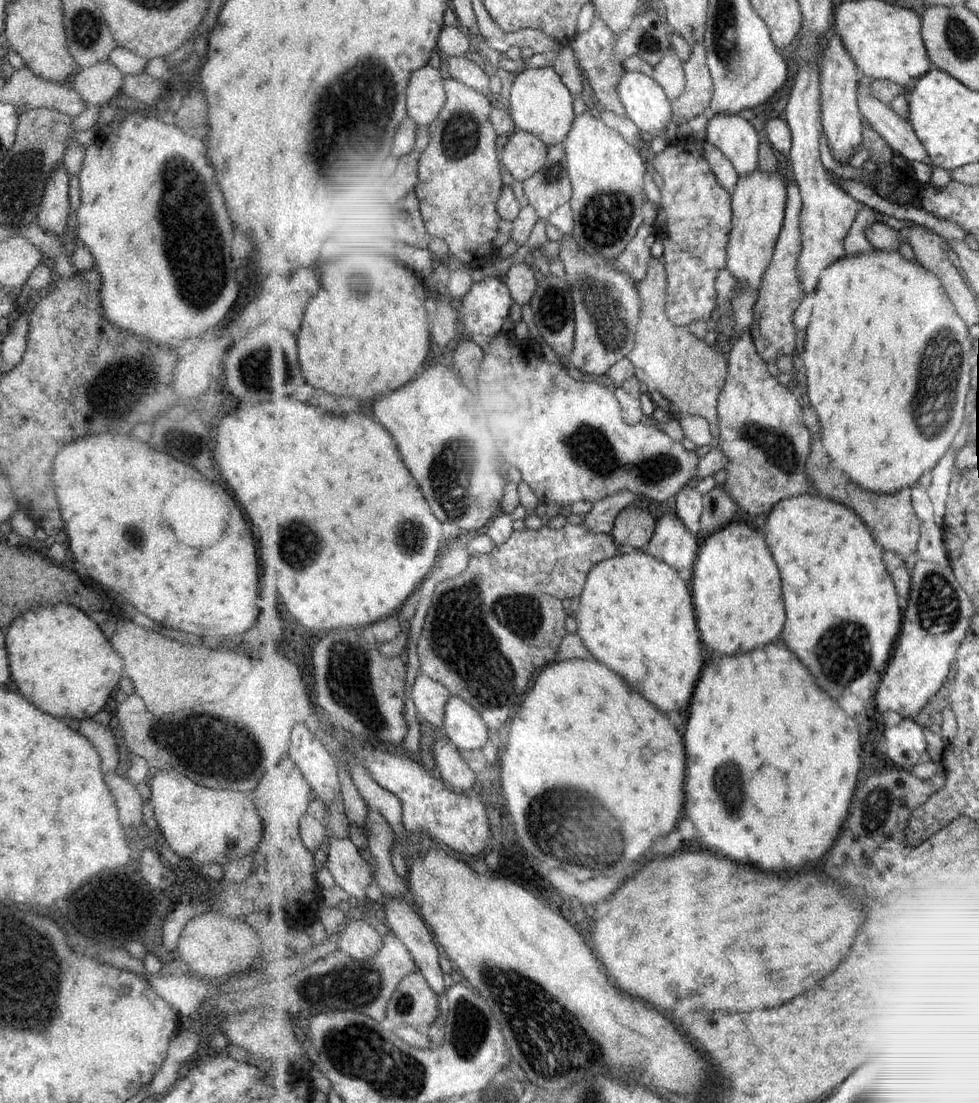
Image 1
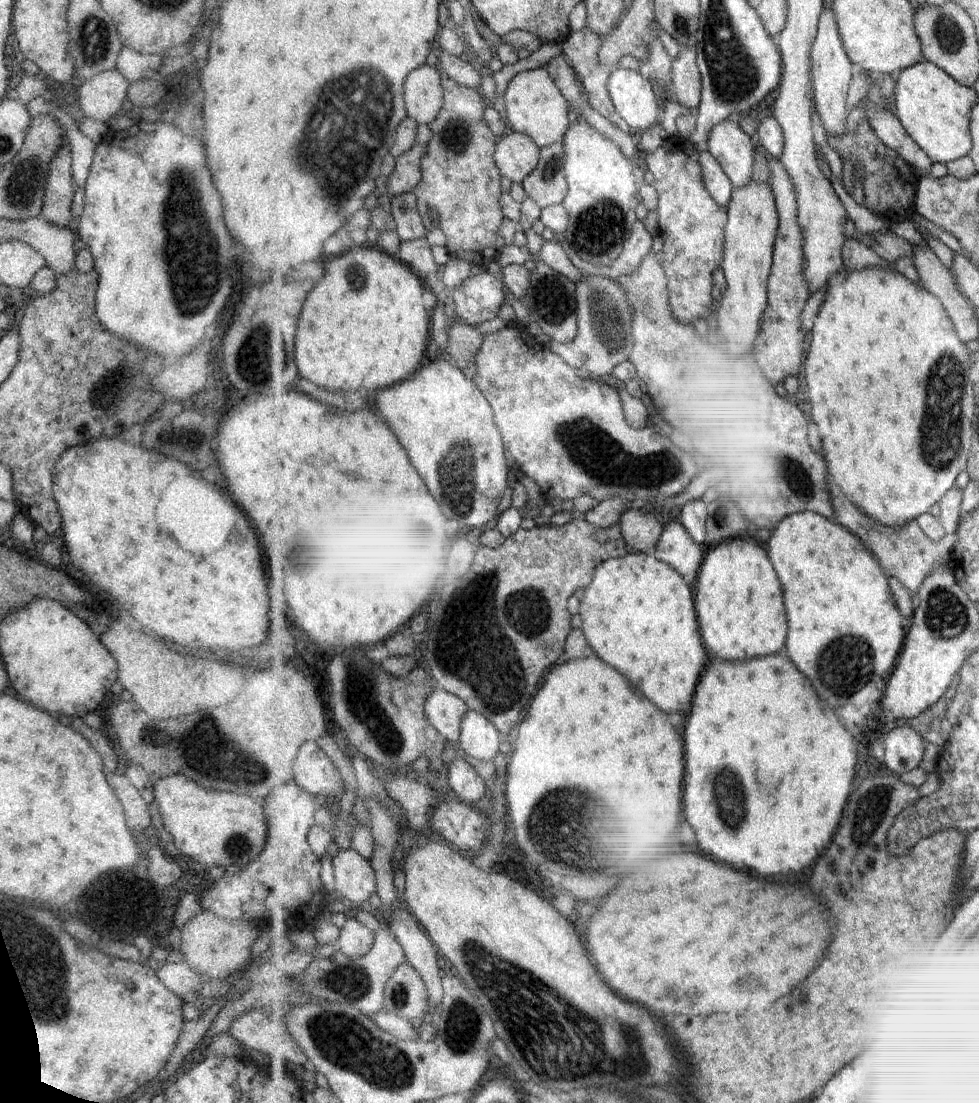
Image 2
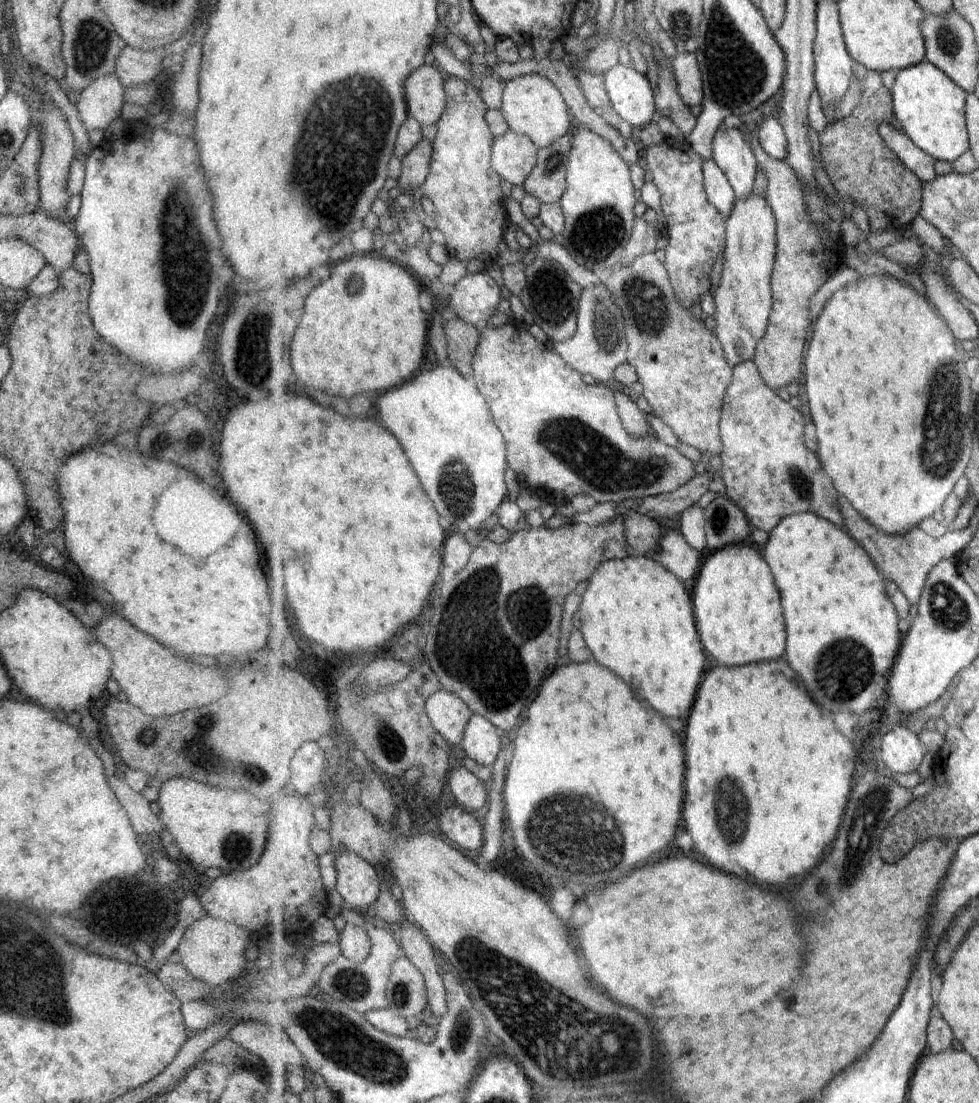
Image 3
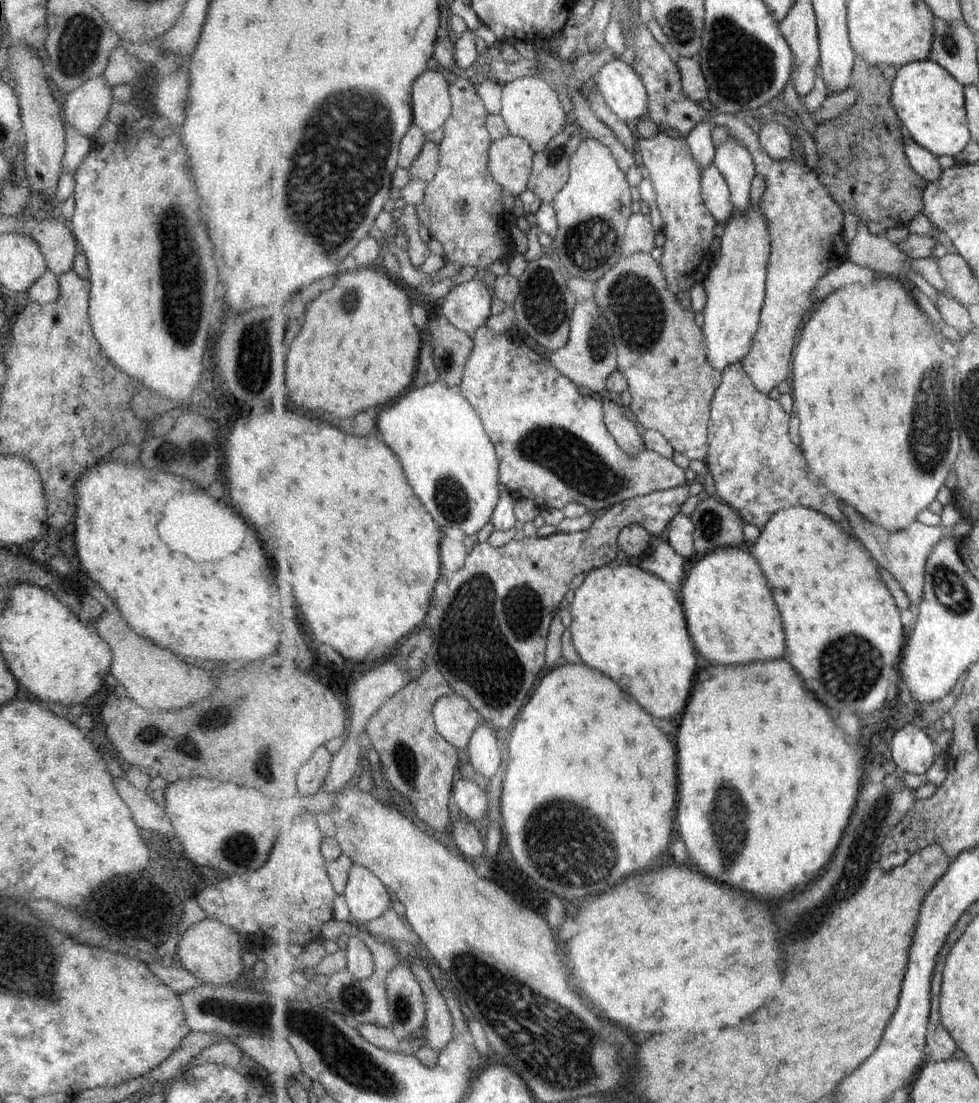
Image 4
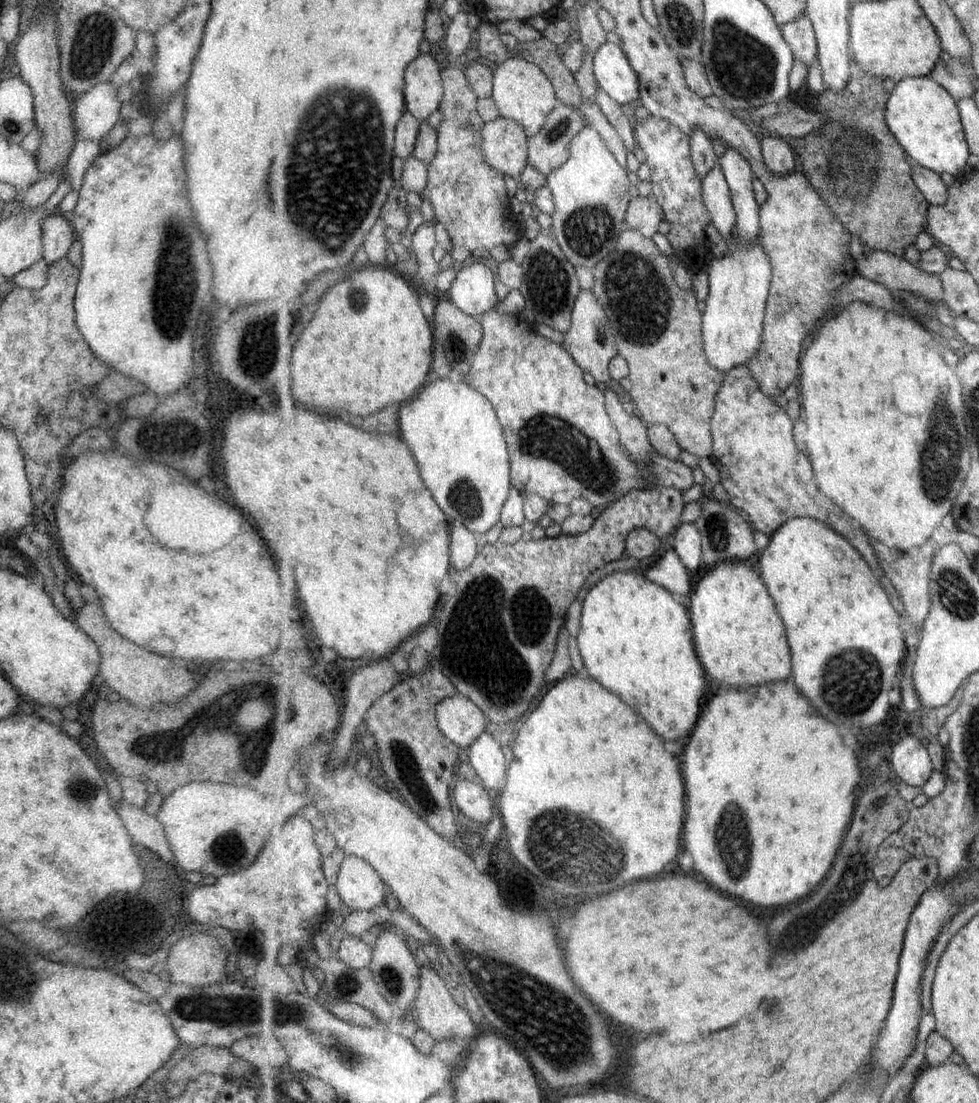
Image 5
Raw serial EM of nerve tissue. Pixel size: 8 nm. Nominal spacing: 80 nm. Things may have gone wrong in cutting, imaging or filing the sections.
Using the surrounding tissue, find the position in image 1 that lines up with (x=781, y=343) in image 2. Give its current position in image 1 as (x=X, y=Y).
(x=778, y=331)

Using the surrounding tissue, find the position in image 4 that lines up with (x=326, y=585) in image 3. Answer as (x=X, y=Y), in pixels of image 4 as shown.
(x=333, y=589)

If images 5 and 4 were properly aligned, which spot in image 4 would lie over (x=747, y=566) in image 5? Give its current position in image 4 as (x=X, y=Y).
(x=739, y=558)

